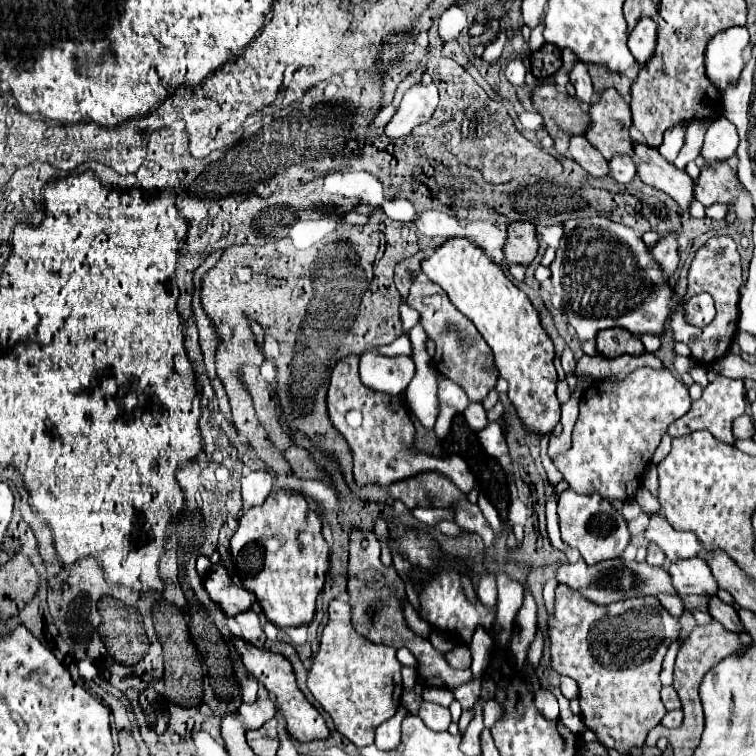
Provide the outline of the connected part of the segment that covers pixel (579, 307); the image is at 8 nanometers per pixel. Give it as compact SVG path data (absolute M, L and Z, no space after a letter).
M605 217L565 221L565 237L561 239L555 261L551 263L551 283L553 291L561 295L561 309L581 341L595 339L597 331L609 327L623 327L633 335L661 335L665 331L665 321L669 313L677 305L673 301L673 291L669 289L669 285L663 283L661 269L653 261L651 253L645 249L641 237L637 237L635 231L631 231L629 227L613 223Z

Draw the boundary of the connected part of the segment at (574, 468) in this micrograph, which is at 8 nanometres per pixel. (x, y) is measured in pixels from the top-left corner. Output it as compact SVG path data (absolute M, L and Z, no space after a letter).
M641 367L619 383L593 381L579 401L573 447L557 457L555 465L569 487L581 495L599 493L603 499L631 499L661 437L675 419L689 411L689 405L687 387L671 371Z

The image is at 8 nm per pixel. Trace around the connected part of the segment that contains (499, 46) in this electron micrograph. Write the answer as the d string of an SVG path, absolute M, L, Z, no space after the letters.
M507 26L504 30L502 30L497 40L485 48L482 57L488 63L493 63L495 60L497 60L501 56L504 45L507 41L508 28L509 27Z

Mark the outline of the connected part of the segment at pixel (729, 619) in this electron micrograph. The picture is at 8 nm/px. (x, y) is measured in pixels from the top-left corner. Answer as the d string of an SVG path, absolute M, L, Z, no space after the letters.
M715 595L715 597L707 597L707 601L709 601L709 615L711 615L713 619L717 619L717 621L719 621L721 625L725 625L729 631L735 631L735 633L741 633L741 631L743 631L741 621L739 621L739 617L737 617L737 611L735 611L731 605L723 603L717 595Z

